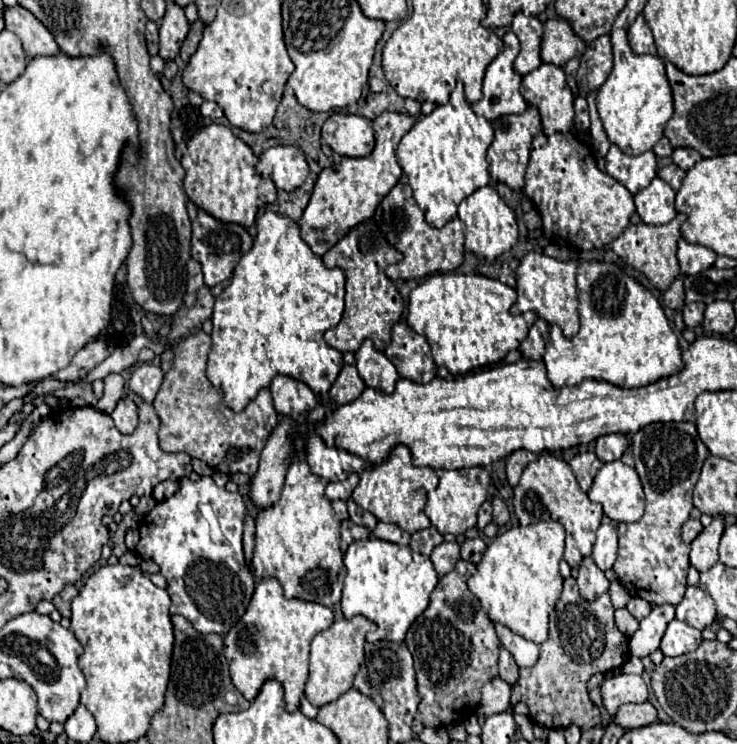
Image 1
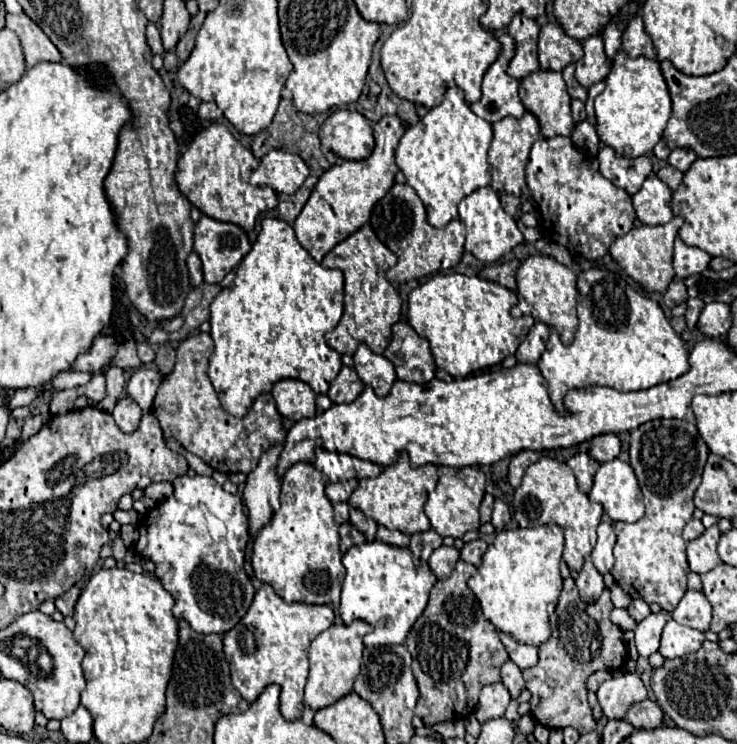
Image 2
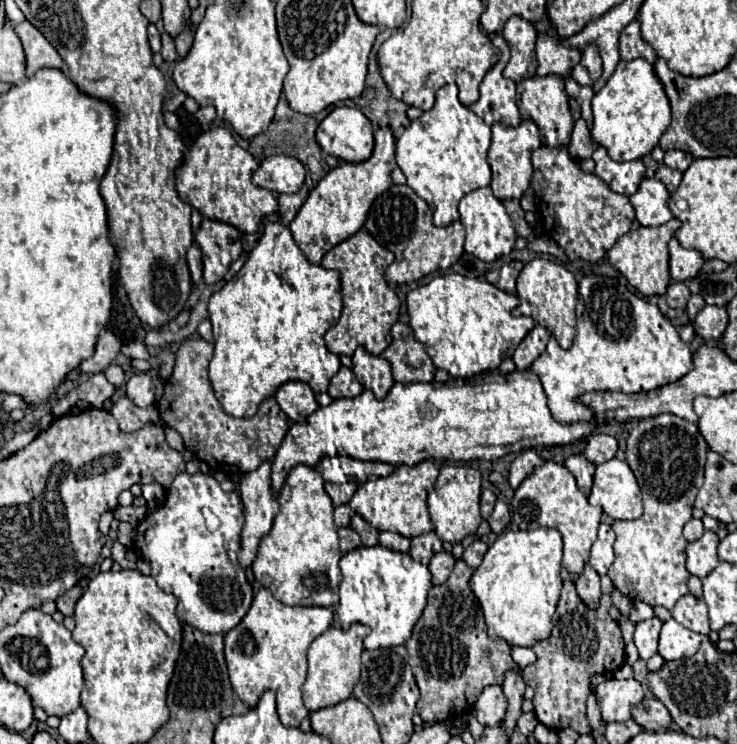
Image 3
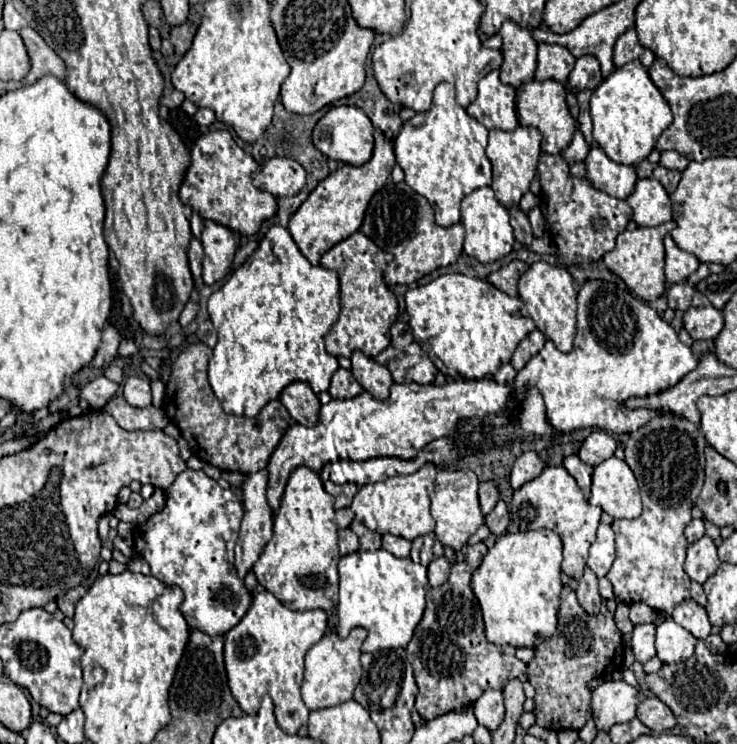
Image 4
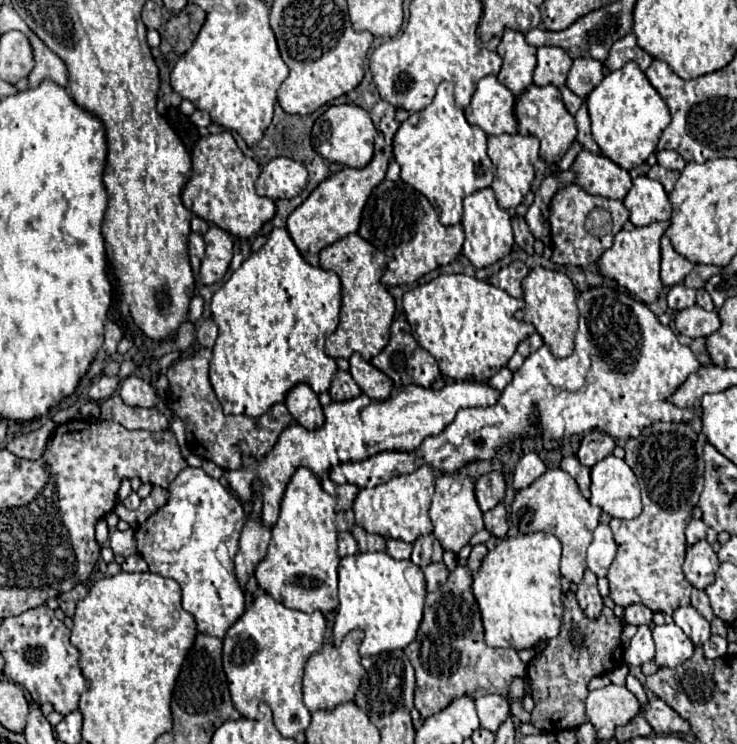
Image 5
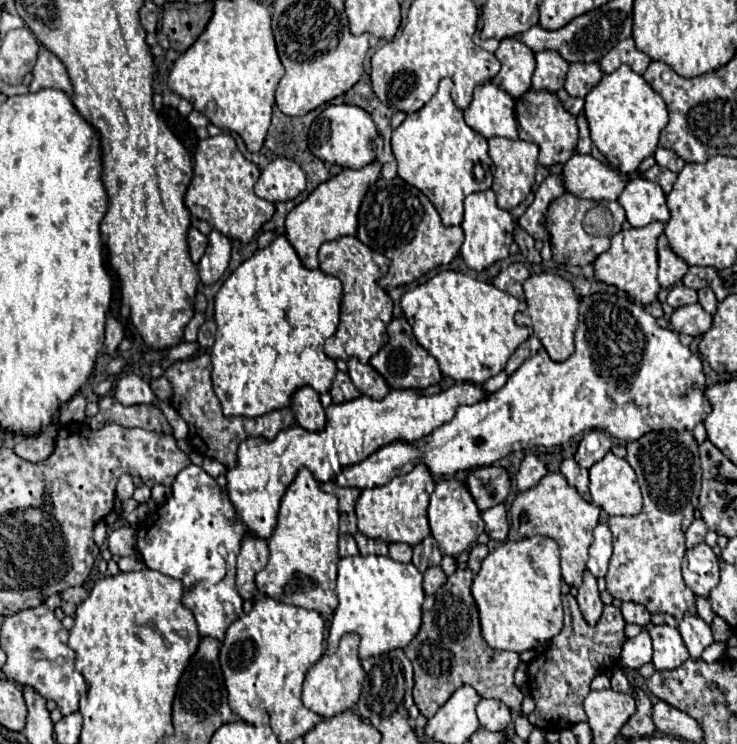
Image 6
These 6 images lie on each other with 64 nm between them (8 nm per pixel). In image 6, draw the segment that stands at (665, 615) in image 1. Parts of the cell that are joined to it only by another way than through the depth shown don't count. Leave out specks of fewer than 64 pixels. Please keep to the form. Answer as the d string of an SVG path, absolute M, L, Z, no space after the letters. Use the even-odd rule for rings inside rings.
M646 630L640 636L628 638L624 642L622 654L620 654L622 668L638 670L640 666L648 664L650 660L652 660L652 640L650 640L650 634Z

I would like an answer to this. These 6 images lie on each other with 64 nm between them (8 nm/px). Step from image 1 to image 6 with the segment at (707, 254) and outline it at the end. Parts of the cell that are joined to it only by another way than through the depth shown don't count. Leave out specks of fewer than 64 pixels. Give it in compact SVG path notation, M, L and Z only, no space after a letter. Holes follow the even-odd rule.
M664 234L658 238L658 262L660 262L658 282L662 288L670 288L670 286L678 284L684 278L684 274L688 272L688 264L670 250Z

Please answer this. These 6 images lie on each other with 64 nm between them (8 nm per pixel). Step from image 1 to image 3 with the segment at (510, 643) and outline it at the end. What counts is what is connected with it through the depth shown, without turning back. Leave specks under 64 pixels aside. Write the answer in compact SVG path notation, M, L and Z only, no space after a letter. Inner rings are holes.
M514 646L514 648L512 648L512 658L514 658L522 668L526 668L528 664L532 664L532 662L536 660L536 654L534 654L532 648Z

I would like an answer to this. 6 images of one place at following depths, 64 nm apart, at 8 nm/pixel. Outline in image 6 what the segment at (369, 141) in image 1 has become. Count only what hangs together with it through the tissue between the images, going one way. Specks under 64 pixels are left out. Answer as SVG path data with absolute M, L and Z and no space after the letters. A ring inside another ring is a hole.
M340 104L340 106L326 106L312 122L308 132L308 148L310 152L320 158L322 162L338 164L342 168L364 168L374 162L374 140L376 140L376 124L372 122L370 114L358 106Z

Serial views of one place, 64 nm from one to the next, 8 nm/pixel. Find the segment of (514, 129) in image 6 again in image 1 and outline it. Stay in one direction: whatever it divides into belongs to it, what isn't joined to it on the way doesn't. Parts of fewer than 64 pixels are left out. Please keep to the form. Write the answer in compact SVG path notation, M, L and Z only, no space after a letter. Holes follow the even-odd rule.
M508 30L502 42L504 50L486 68L484 96L480 102L472 104L472 110L490 122L506 114L522 114L528 108L520 94L522 76L514 72L514 58L520 52L518 38Z

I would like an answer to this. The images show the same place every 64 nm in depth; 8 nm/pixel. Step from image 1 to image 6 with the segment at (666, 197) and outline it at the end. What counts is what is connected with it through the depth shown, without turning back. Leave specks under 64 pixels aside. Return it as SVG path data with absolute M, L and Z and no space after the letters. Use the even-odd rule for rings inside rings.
M634 178L626 184L618 196L620 206L626 210L626 220L634 226L646 226L650 222L668 222L670 210L666 206L666 196L658 184L644 178Z

